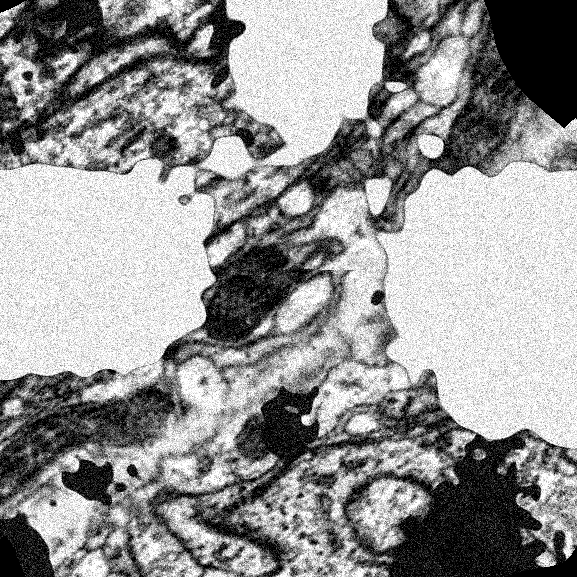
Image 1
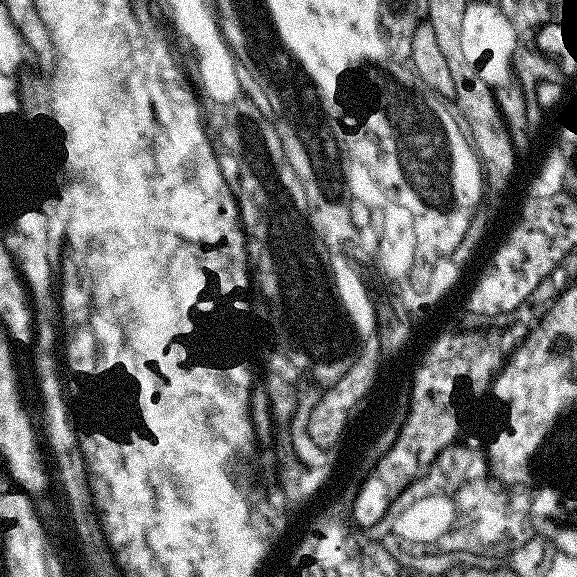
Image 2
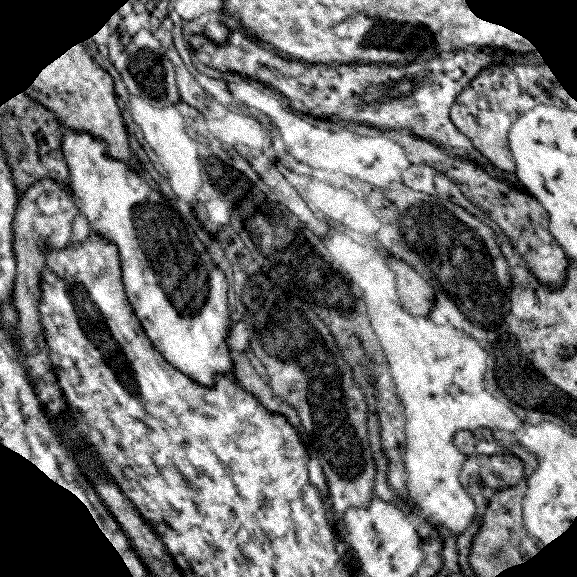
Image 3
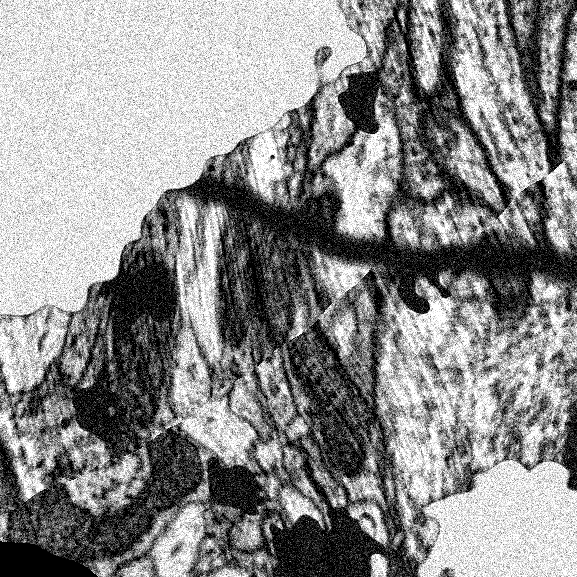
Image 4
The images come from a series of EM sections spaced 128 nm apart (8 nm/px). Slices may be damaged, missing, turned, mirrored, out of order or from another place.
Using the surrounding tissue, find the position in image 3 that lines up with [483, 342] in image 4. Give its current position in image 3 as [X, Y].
[213, 469]

